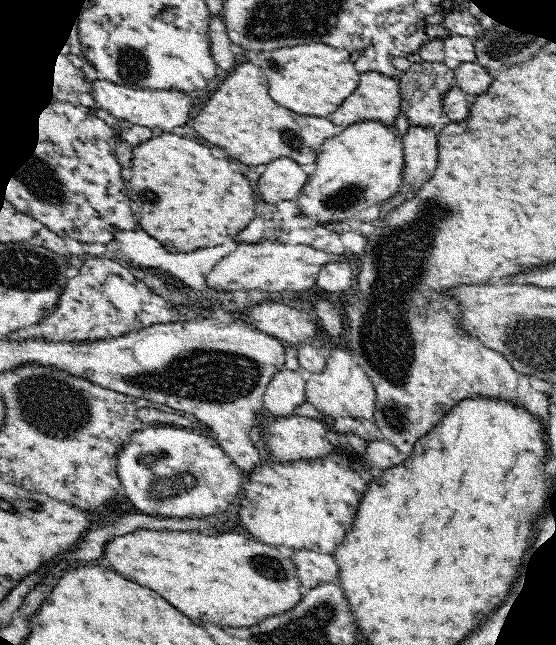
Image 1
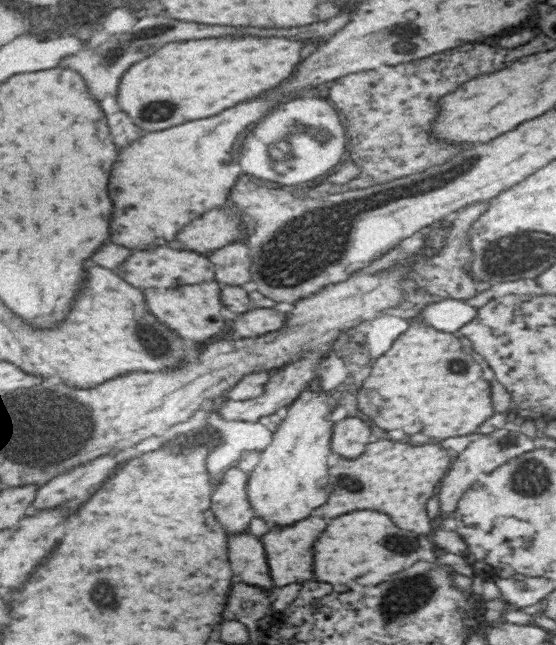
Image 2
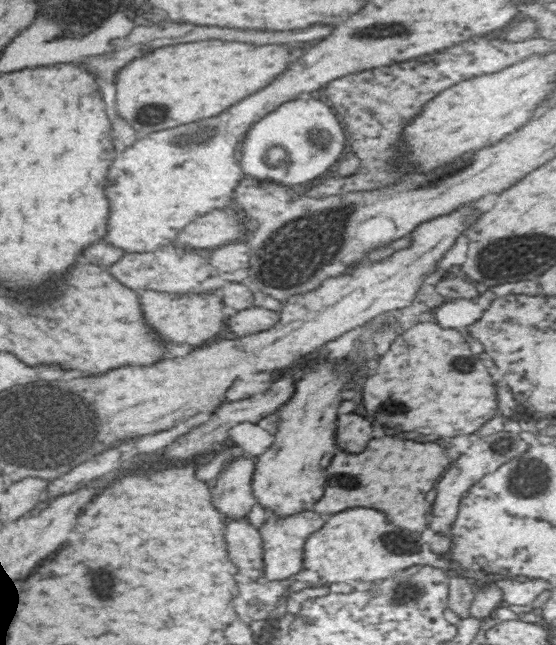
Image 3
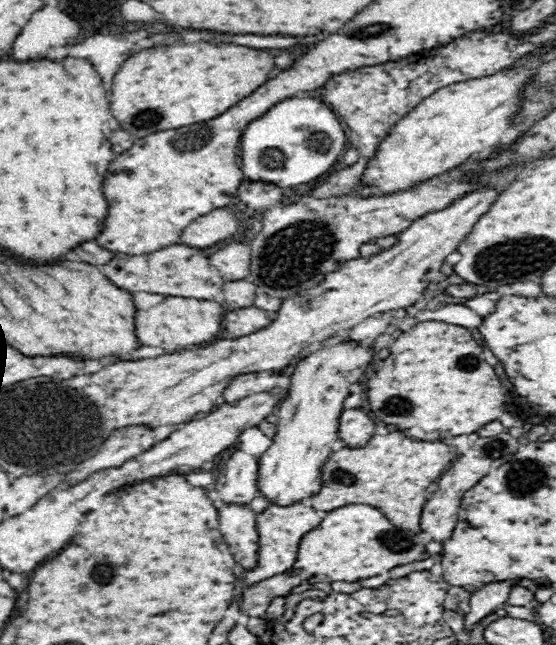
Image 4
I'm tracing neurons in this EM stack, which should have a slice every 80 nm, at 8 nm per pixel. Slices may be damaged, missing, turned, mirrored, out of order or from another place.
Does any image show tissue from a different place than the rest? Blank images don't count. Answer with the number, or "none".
none

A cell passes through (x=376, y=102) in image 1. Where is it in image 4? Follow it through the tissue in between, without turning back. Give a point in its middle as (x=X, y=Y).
(x=280, y=528)

